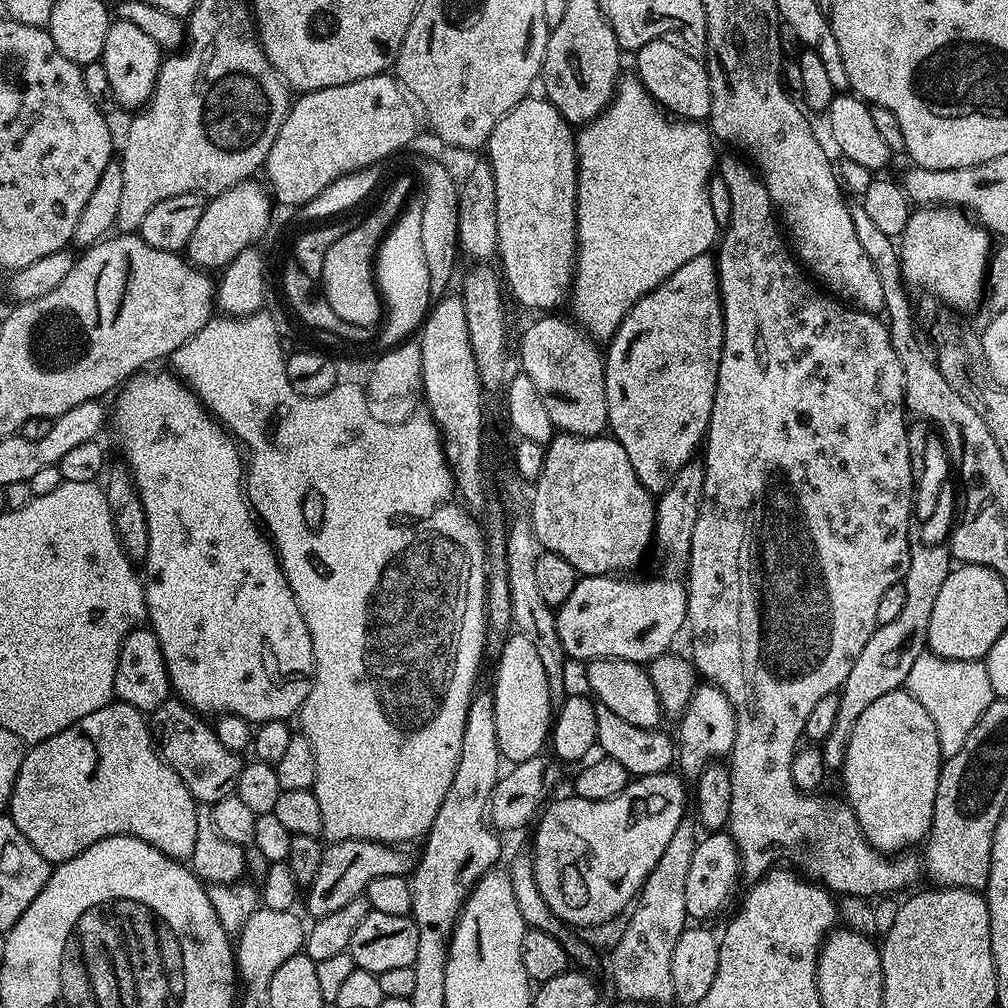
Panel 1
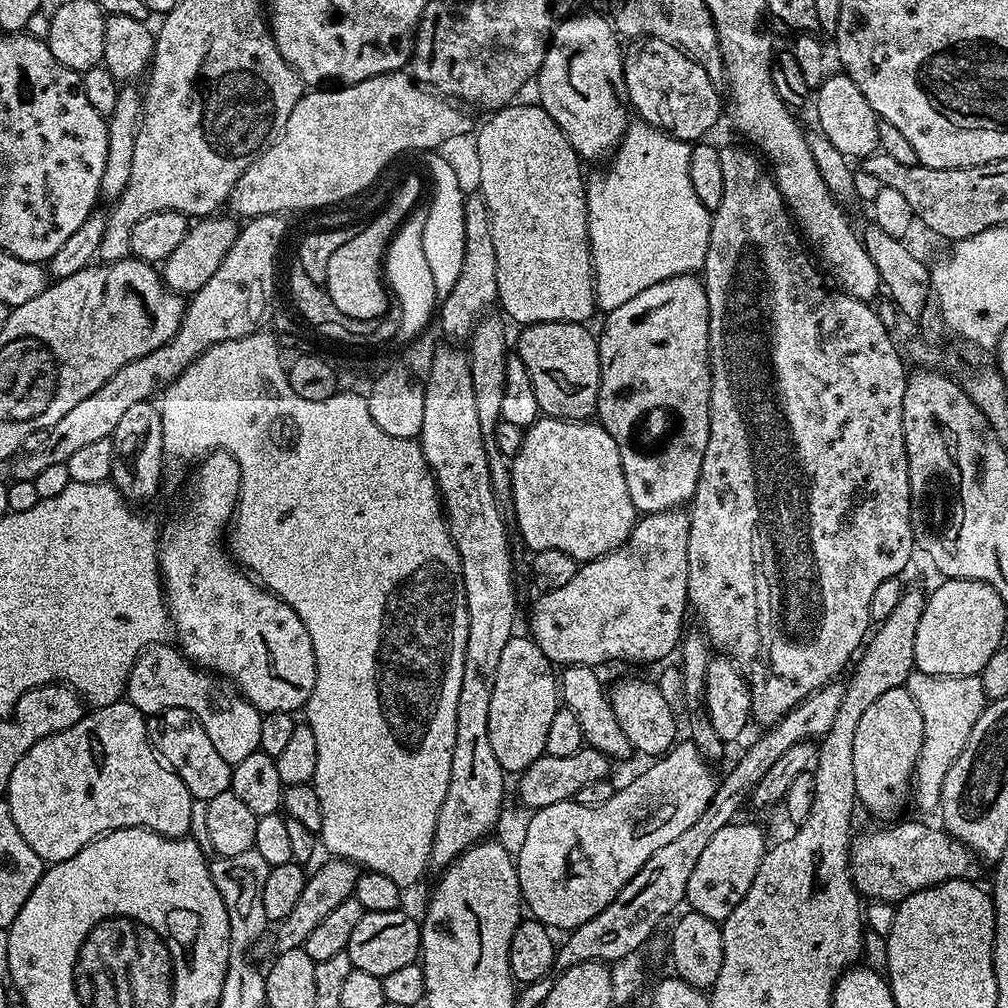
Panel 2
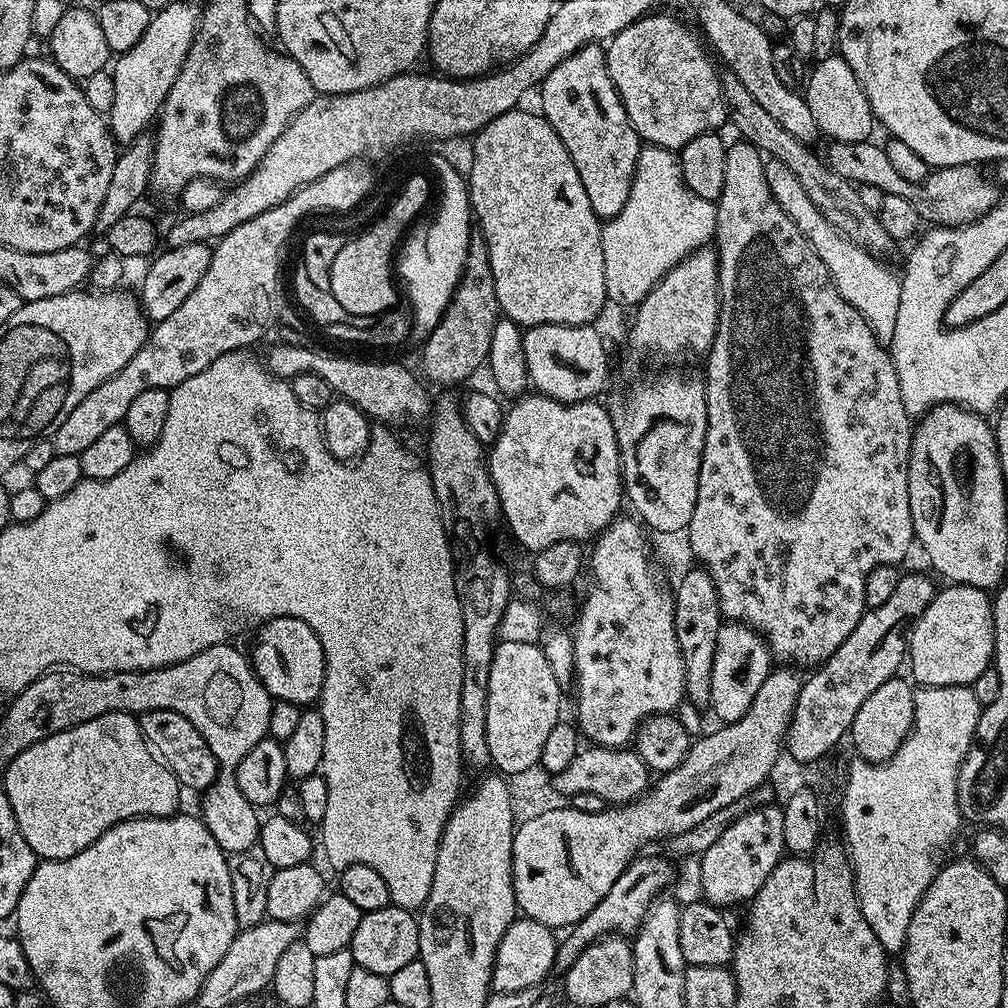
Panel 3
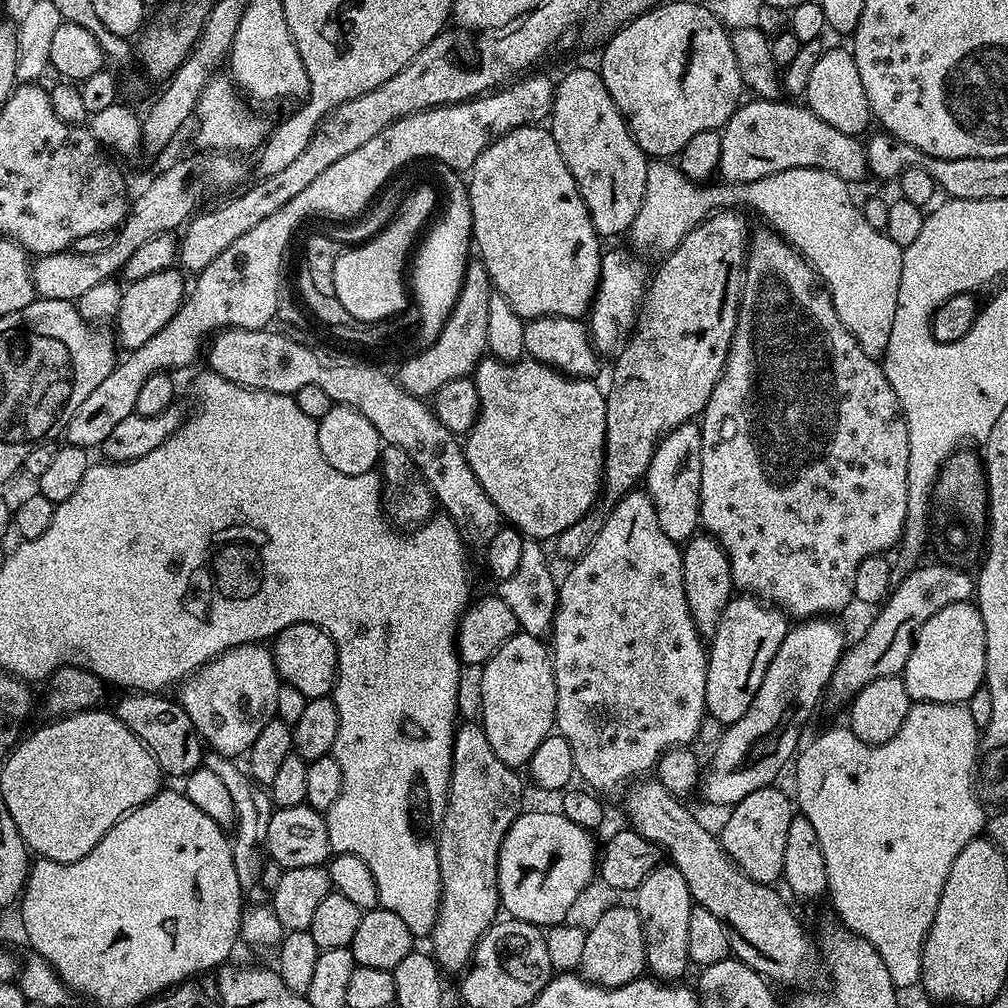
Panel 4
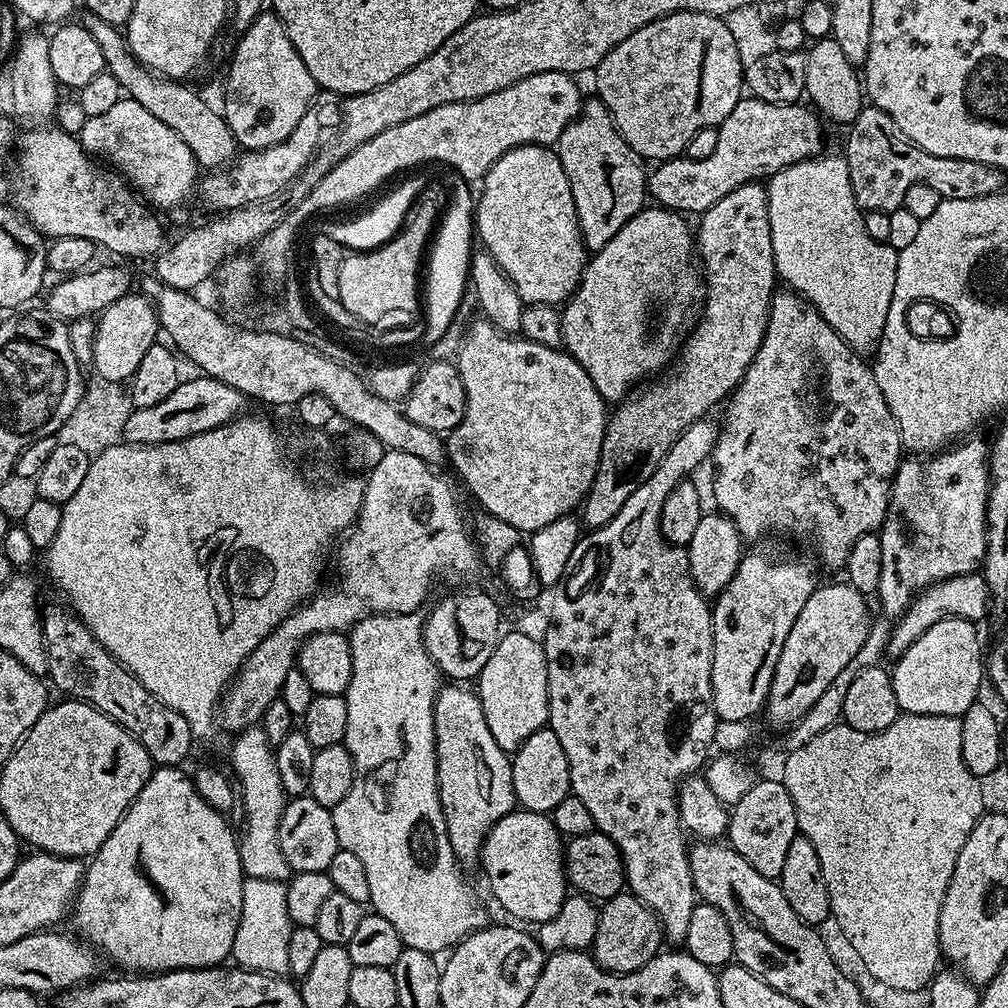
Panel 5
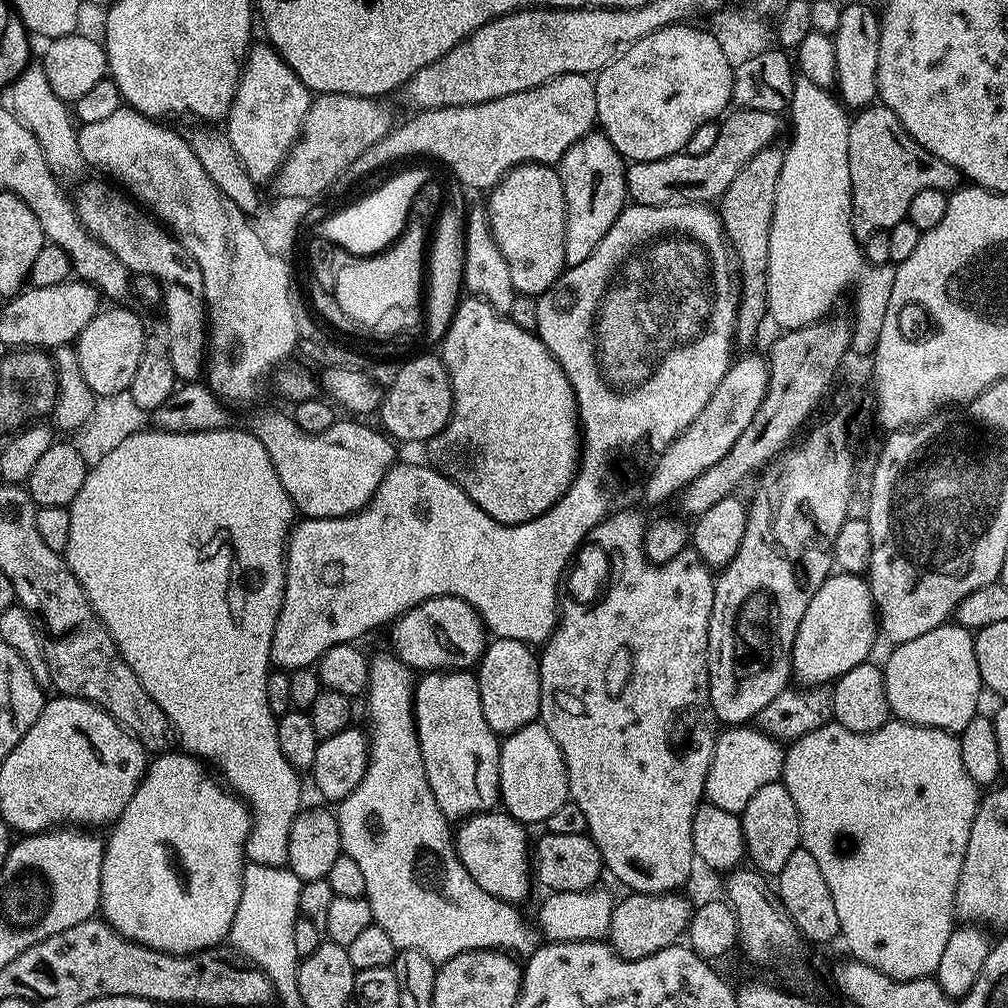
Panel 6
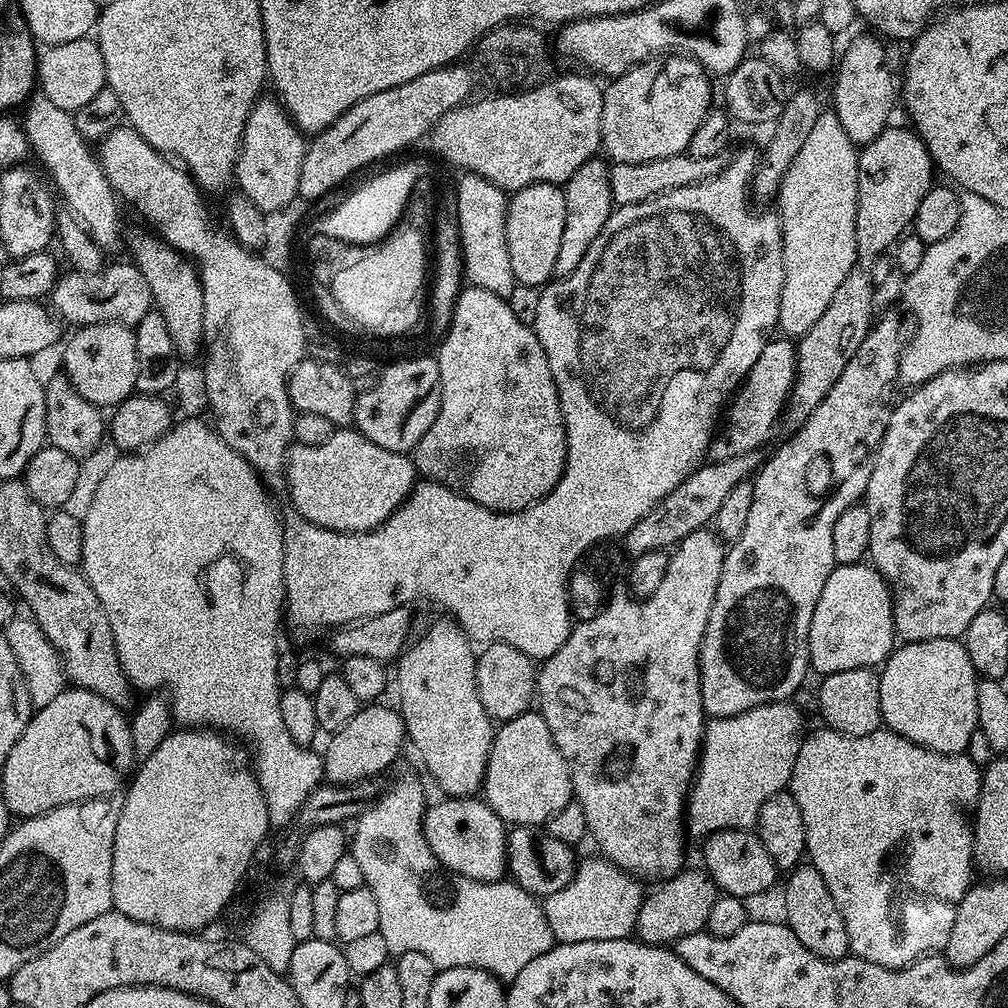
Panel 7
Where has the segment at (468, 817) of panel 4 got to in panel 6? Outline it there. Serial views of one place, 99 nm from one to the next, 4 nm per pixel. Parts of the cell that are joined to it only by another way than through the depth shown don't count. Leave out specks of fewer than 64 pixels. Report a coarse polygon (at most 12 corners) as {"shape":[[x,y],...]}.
{"shape":[[468,670],[423,673],[412,713],[449,822],[500,804],[498,734]]}

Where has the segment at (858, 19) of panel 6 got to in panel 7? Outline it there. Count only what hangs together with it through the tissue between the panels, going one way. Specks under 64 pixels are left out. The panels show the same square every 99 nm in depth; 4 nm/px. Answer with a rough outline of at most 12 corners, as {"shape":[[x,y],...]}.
{"shape":[[853,35],[838,56],[830,104],[869,144],[892,116],[885,41]]}

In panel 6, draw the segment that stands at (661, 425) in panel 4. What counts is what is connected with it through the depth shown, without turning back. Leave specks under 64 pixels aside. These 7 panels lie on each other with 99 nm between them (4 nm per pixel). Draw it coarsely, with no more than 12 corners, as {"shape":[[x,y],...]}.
{"shape":[[785,149],[760,150],[738,170],[718,211],[744,263],[736,340],[766,320]]}

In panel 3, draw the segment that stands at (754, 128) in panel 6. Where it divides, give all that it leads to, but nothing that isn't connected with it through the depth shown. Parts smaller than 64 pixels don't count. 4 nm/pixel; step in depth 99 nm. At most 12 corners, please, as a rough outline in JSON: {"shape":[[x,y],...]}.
{"shape":[[832,142],[826,163],[906,198],[928,226],[961,228],[1000,203],[974,164],[911,184],[879,143]]}

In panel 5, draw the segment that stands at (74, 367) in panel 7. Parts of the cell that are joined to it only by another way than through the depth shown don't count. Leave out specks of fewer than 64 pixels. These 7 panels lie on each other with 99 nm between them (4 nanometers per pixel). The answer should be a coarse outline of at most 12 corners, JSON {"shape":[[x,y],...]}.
{"shape":[[129,294],[99,313],[91,367],[131,381],[161,332],[153,301]]}

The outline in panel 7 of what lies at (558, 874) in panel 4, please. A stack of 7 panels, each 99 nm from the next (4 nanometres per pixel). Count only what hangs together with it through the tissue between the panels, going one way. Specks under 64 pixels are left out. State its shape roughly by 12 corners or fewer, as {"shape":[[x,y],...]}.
{"shape":[[440,798],[424,837],[441,866],[505,879],[504,820],[480,798]]}

